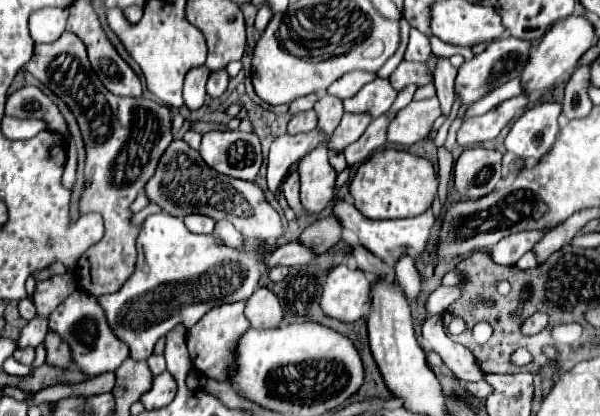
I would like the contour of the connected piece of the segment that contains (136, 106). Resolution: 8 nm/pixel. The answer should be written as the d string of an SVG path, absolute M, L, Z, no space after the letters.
M68 30L56 42L36 44L24 70L58 94L80 124L86 142L86 170L92 170L92 178L80 200L80 212L102 214L106 232L104 238L90 246L78 260L76 278L78 288L92 296L112 294L134 272L138 226L130 226L130 204L152 178L162 152L172 142L170 110L148 98L122 98L108 92L88 62L86 46Z

